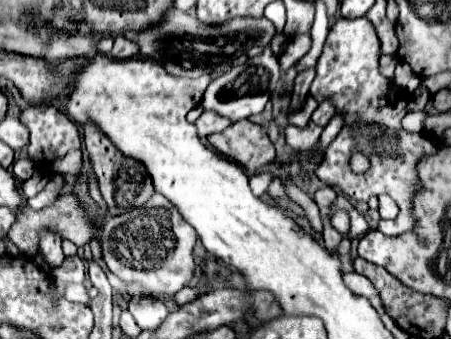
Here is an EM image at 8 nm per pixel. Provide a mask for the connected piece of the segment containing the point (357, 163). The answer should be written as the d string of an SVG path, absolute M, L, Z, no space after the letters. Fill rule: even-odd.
M352 150L350 168L352 168L356 174L364 174L364 172L370 168L370 156L366 156L366 152L362 152L362 150Z

